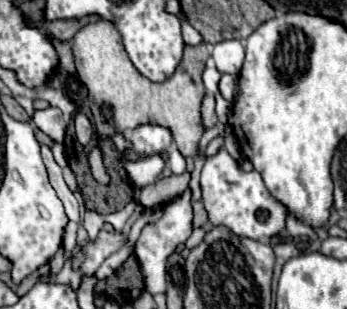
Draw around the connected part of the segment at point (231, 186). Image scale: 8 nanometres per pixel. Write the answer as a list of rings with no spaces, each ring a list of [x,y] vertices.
[[[220,147],[216,155],[206,159],[200,177],[200,187],[202,203],[208,211],[208,221],[212,225],[226,225],[238,237],[248,239],[274,237],[286,229],[286,219],[290,215],[288,207],[270,195],[258,171],[244,171],[224,147]]]

